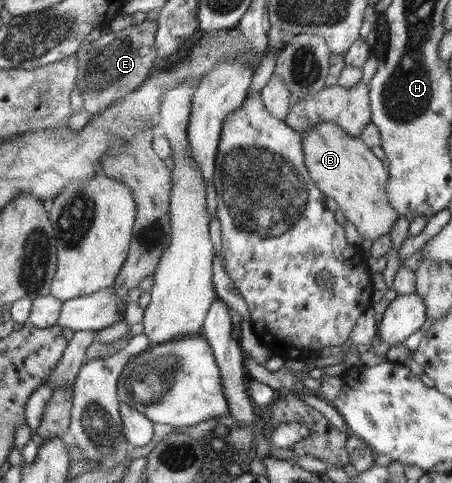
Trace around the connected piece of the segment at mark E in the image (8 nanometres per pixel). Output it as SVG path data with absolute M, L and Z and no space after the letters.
M144 20L120 31L104 31L93 42L82 43L75 56L78 62L76 85L83 99L83 107L94 116L121 97L134 91L149 77L157 57L155 46L156 20Z

